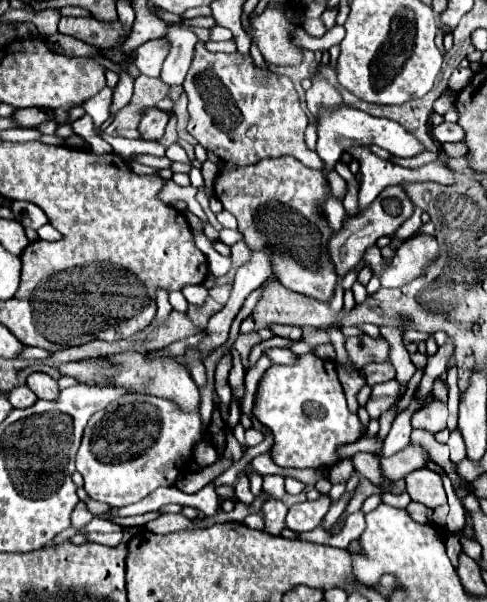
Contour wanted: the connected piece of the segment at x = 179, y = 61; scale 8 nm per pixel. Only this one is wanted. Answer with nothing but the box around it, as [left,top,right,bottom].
[160,24,198,86]

